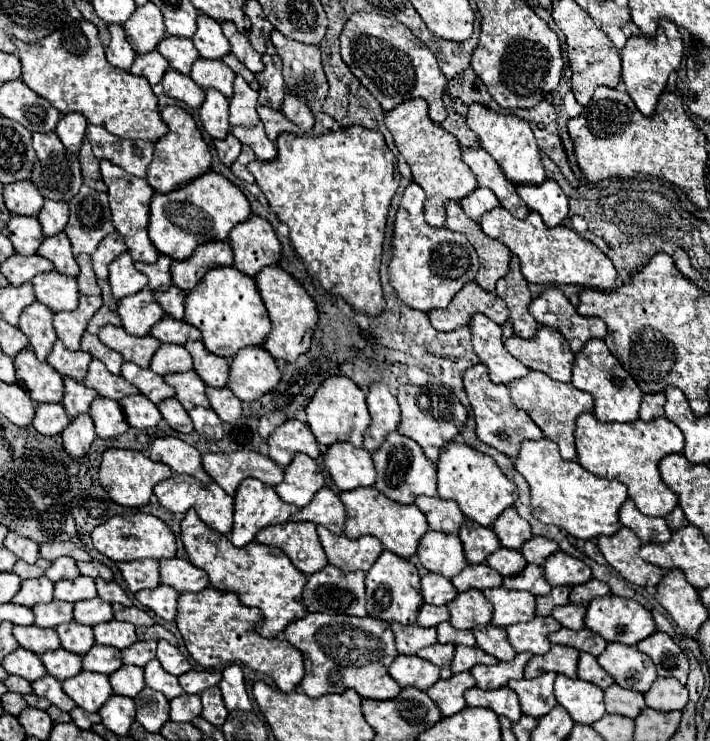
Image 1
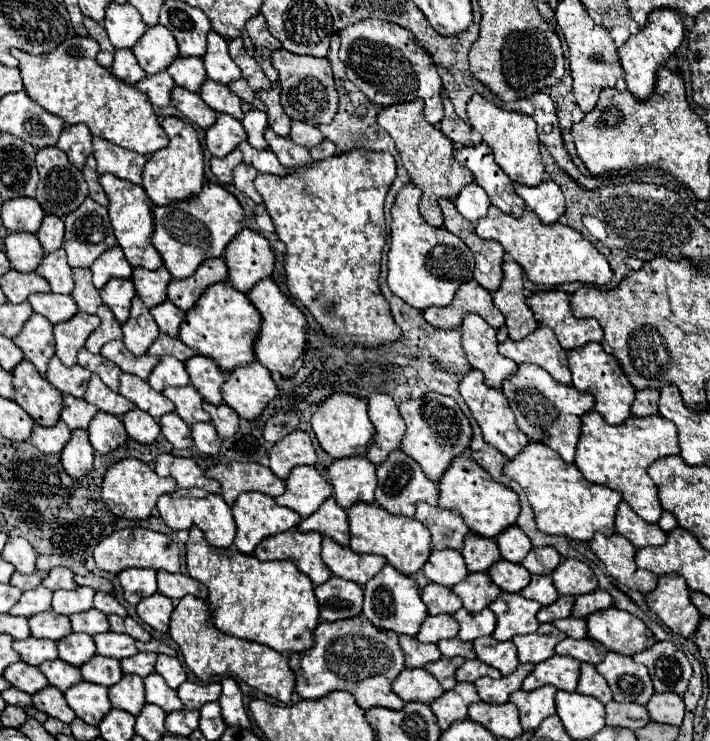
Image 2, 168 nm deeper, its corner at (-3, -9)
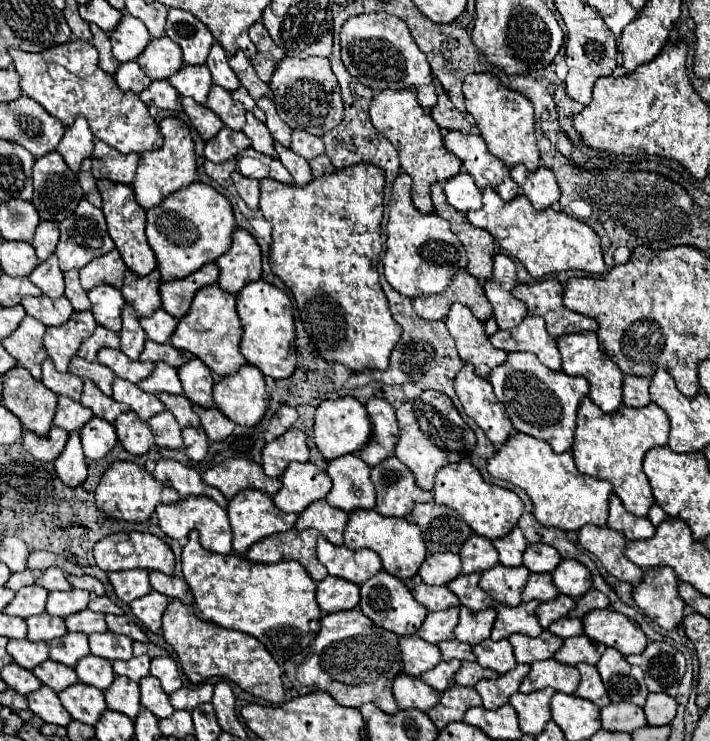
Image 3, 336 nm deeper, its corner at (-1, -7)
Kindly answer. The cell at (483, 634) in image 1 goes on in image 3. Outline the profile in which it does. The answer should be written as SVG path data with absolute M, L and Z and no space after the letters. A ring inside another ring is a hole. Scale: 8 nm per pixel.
M485 640L485 642L479 642L473 646L473 652L477 656L477 662L485 668L491 668L499 674L505 674L507 670L515 668L515 656L513 656L513 648L507 640L499 640L499 642L493 642L493 640Z

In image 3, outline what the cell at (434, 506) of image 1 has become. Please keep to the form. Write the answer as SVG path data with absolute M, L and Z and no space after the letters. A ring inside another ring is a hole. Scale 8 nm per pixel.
M417 504L411 514L405 516L409 522L421 528L427 550L433 552L459 552L463 542L471 536L471 528L461 520L455 510L443 504Z

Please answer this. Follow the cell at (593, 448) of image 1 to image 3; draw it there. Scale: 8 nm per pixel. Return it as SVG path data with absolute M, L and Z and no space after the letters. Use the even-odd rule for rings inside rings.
M583 398L577 410L577 430L573 442L573 458L581 474L607 480L613 484L615 494L621 498L623 506L635 516L647 516L653 506L653 494L647 476L643 474L643 456L655 446L667 446L669 418L665 410L657 404L643 408L621 406L615 414L605 414L589 398Z

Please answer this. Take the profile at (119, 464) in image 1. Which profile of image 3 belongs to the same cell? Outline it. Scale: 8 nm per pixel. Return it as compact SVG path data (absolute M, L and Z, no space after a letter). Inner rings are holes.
M115 462L111 468L105 470L95 490L95 500L97 506L113 518L117 518L117 510L119 510L121 518L127 522L145 522L155 512L157 504L161 502L173 504L179 500L179 494L173 486L157 482L157 478L151 472L147 472L143 466L137 466L133 462Z

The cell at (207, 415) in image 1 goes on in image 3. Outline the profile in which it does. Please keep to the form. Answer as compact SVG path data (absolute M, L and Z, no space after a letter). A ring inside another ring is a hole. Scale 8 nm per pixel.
M183 428L183 440L185 440L185 454L191 460L201 462L209 448L207 434L201 428Z

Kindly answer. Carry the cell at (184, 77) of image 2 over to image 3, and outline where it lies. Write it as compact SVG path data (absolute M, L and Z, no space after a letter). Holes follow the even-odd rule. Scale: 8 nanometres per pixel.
M185 64L185 66L181 66L179 72L175 72L169 78L169 82L179 90L179 94L189 96L199 104L205 104L207 92L209 92L209 88L213 84L211 72L209 72L209 68L205 64L199 64L199 66Z

